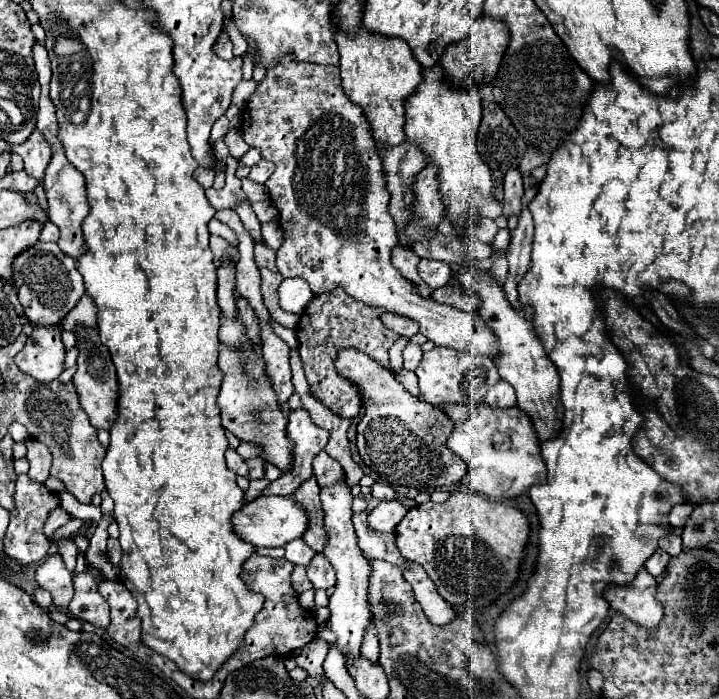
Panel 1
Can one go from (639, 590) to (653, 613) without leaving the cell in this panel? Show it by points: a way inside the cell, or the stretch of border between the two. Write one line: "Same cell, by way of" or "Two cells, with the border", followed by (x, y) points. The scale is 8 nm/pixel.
Same cell, by way of (648, 600)

